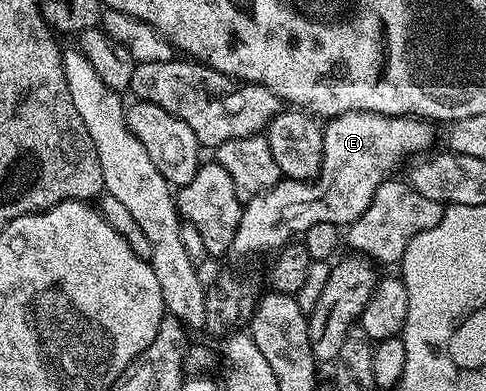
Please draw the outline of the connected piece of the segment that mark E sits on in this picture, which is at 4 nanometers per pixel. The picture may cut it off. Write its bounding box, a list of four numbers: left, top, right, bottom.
[231,111,436,257]

